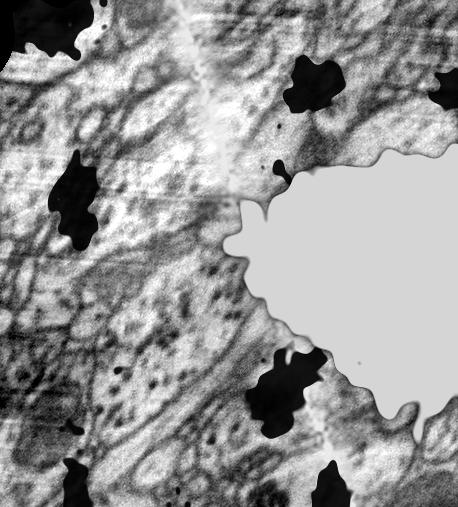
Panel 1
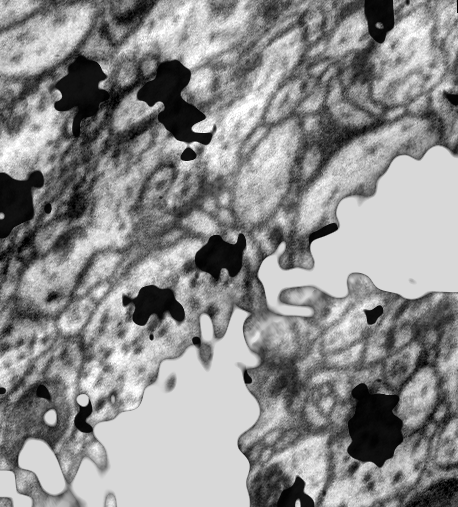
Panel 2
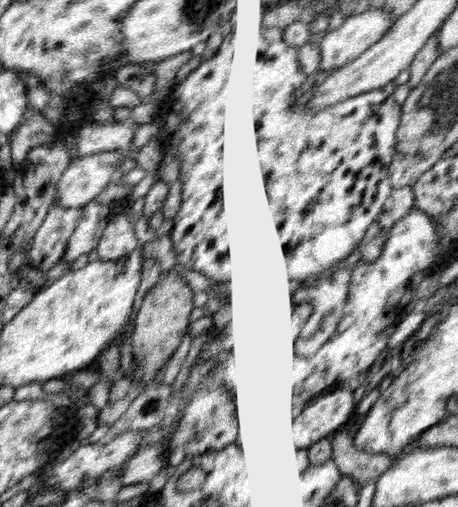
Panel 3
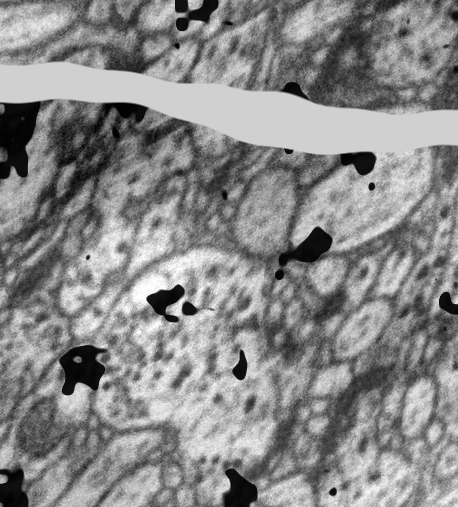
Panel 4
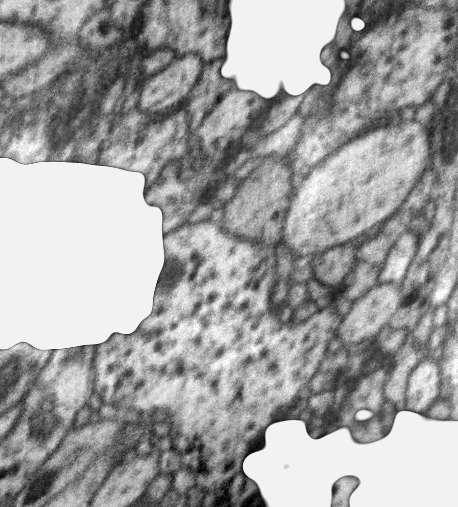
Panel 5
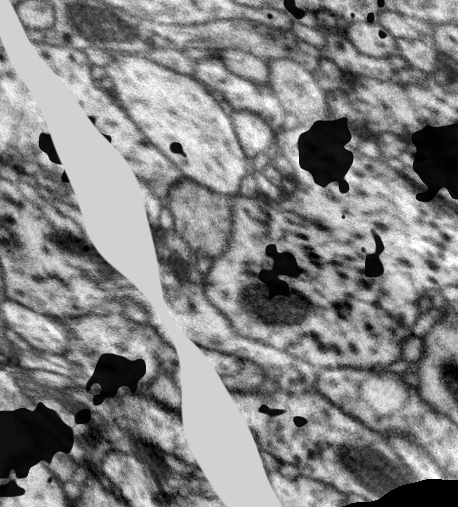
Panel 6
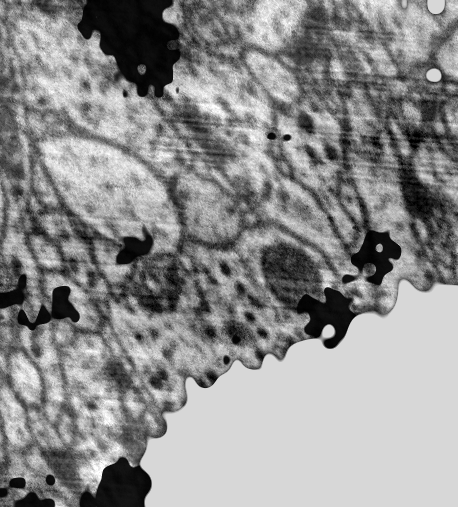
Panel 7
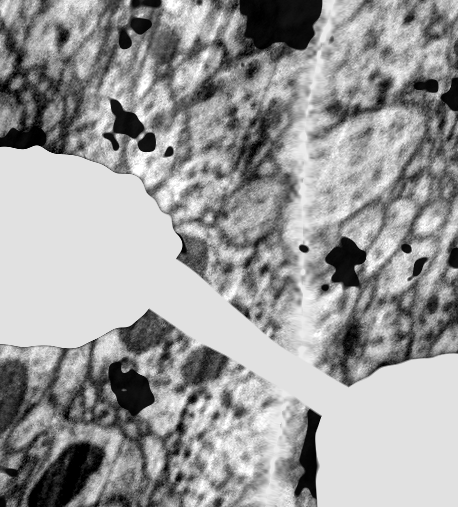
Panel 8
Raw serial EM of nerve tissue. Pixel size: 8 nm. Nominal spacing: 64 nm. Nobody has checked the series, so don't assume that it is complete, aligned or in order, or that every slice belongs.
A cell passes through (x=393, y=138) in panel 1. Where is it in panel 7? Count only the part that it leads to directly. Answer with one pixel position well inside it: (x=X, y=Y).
(x=115, y=193)

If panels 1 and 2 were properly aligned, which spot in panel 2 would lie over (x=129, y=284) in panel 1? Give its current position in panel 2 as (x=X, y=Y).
(x=116, y=279)

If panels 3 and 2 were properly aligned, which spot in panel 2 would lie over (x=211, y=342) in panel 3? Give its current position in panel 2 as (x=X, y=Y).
(x=207, y=171)

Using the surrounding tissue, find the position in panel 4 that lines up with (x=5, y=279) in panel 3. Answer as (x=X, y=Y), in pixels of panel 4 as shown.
(x=439, y=234)

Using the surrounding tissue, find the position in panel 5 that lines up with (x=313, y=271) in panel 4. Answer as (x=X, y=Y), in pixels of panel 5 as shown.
(x=313, y=261)

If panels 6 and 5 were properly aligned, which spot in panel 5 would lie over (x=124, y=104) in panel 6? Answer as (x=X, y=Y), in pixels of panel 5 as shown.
(x=372, y=136)

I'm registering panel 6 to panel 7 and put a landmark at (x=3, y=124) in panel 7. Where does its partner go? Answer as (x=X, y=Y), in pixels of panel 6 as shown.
(x=102, y=27)

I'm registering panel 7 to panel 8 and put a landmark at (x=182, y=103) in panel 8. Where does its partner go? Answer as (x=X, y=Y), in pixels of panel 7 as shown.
(x=280, y=104)

